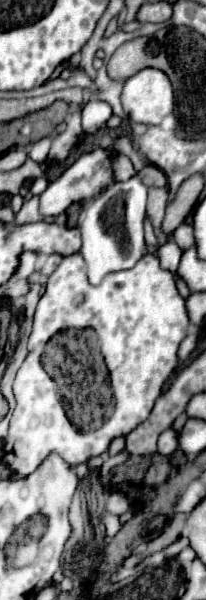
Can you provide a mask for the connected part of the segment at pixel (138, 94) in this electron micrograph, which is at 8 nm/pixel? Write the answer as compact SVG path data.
M144 68L124 82L124 112L140 124L160 124L174 110L174 92L168 76L158 68Z

